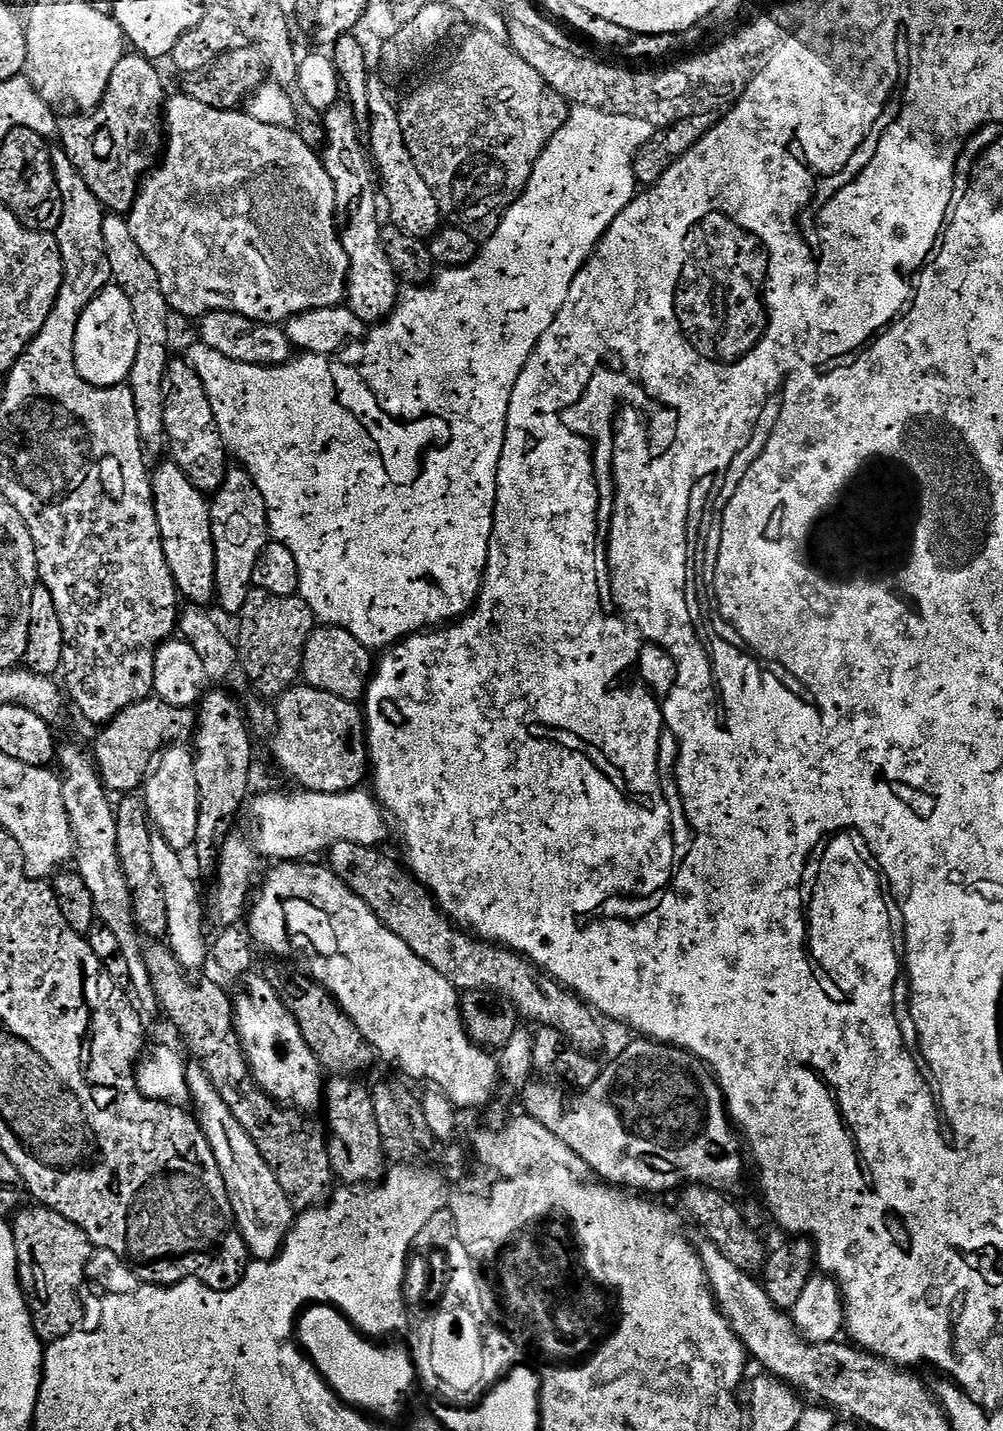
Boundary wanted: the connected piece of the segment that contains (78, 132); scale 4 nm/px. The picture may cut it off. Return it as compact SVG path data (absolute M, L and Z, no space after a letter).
M112 76L95 111L91 114L64 114L68 116L61 115L57 119L61 148L73 166L80 164L81 178L98 198L101 207L113 215L124 216L131 211L135 194L130 188L122 188L122 179L128 178L126 172L130 172L131 179L136 179L134 174L142 176L153 169L160 152L159 147L156 148L156 140L161 141L164 136L166 100L156 100L156 108L148 108L148 96L136 96L136 92L144 92L144 84L132 84L132 80L124 84L124 80L115 80Z

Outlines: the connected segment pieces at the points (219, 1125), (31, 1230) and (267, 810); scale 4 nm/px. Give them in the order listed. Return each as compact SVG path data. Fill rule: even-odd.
M198 1066L189 1067L187 1081L191 1103L196 1103L195 1115L198 1117L199 1131L203 1132L205 1140L212 1147L228 1191L228 1199L232 1202L235 1223L241 1236L247 1241L247 1251L251 1255L253 1252L257 1261L267 1262L279 1253L284 1237L288 1235L294 1223L293 1201L288 1193L282 1190L278 1178L274 1178L274 1170L270 1170L258 1146L254 1146L254 1138L250 1138L250 1134L242 1130L234 1114L230 1114L226 1102L222 1102L204 1071Z
M43 1206L31 1207L21 1207L10 1220L16 1247L16 1274L28 1301L36 1337L49 1345L81 1327L84 1304L80 1301L80 1287L88 1272L88 1259L93 1259L94 1245L62 1214Z
M295 790L287 796L284 792L265 791L256 801L251 801L247 809L252 819L251 843L261 857L272 859L272 862L304 862L309 859L311 852L320 852L331 849L333 844L360 844L364 848L376 848L388 836L386 812L378 803L375 795L364 793L364 790L339 792L339 794L326 794L325 792L309 792Z

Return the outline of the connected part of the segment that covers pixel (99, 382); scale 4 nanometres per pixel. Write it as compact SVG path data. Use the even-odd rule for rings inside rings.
M115 286L103 288L86 306L76 331L76 369L87 384L99 388L123 385L134 366L134 354L138 354L138 330L134 326L134 310L130 310L130 298Z

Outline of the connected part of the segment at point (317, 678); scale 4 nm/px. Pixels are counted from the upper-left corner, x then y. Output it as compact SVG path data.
M318 626L310 634L304 651L303 679L307 687L326 690L343 700L360 702L368 691L368 681L374 671L374 656L358 638L354 638L345 628L339 626Z

